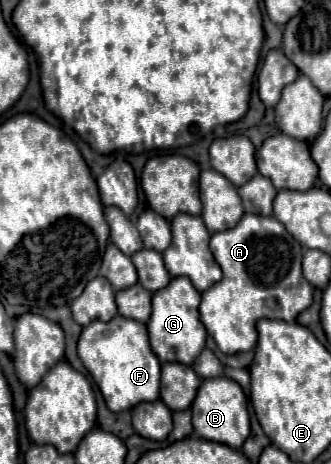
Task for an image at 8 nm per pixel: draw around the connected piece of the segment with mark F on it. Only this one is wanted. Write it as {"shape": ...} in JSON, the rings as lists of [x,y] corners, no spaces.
{"shape":[[[122,315],[108,323],[96,319],[86,325],[78,339],[78,357],[100,387],[110,411],[126,411],[142,401],[158,399],[160,389],[160,361],[150,349],[146,325]]]}

